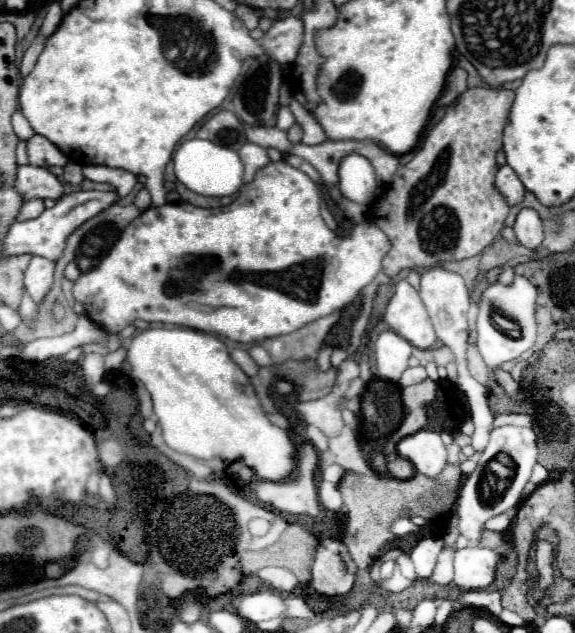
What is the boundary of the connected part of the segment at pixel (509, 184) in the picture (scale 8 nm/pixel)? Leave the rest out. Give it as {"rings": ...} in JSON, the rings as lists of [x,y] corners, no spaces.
{"rings":[[[504,164],[498,174],[496,174],[496,188],[504,194],[504,198],[508,200],[508,204],[520,204],[524,198],[524,186],[520,182],[520,178],[516,176],[516,172]]]}

